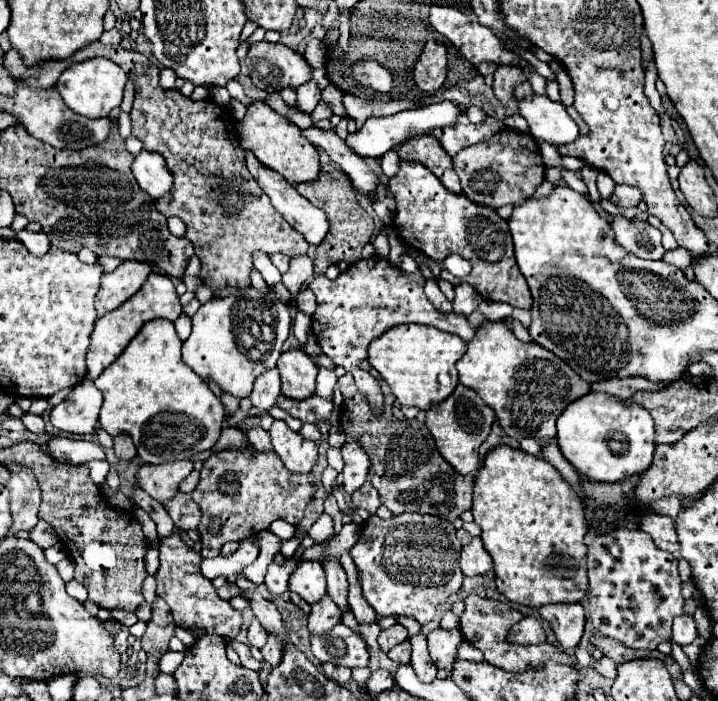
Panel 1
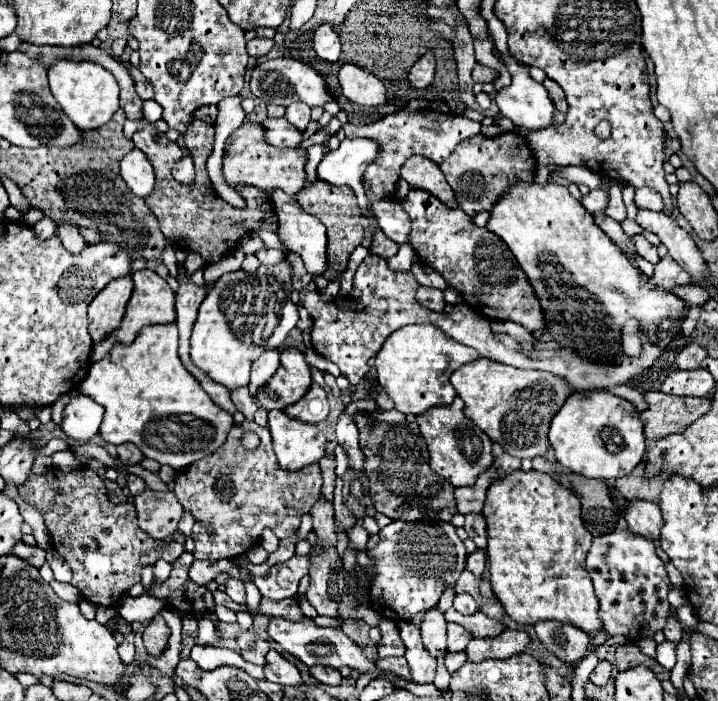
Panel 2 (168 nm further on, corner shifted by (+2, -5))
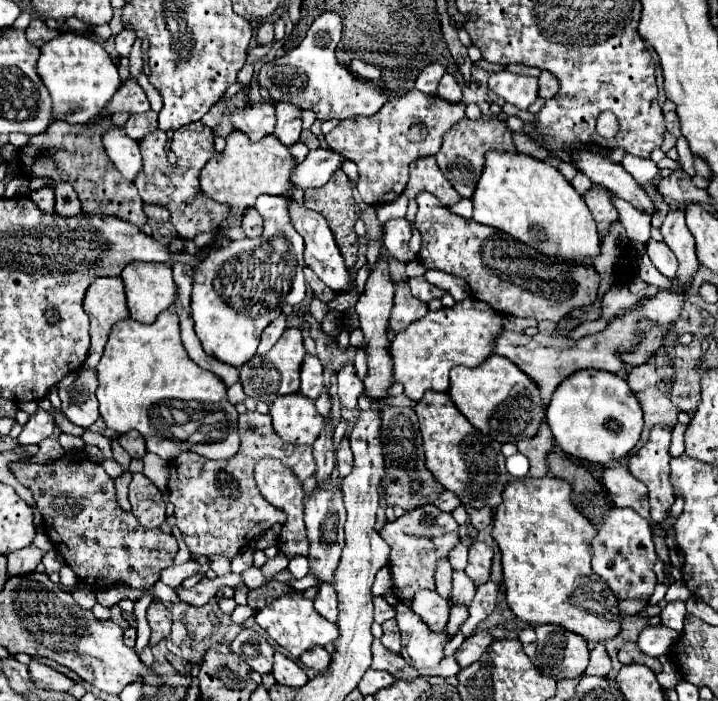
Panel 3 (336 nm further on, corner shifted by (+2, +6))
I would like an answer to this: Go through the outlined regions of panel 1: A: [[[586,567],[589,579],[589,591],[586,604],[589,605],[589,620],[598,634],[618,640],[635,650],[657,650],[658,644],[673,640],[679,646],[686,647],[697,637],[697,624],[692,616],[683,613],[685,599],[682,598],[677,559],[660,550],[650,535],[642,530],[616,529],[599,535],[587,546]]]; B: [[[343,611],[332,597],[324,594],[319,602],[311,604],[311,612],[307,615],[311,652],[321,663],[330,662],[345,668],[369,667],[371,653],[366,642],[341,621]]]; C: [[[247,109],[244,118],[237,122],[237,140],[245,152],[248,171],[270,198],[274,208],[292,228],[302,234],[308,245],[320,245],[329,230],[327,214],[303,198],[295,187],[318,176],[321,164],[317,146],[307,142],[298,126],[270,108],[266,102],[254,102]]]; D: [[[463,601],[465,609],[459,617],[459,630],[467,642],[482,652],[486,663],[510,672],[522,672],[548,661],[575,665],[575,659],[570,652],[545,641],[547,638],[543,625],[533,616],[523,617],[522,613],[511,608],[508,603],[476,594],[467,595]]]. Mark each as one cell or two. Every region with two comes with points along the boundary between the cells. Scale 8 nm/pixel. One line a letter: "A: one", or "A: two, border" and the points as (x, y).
A: two, border (682, 613), (672, 621), (670, 626), (671, 639)
B: two, border (341, 621), (324, 633), (309, 633)
C: two, border (245, 152), (250, 152), (267, 168), (279, 173), (294, 185)
D: two, border (523, 617), (507, 632), (505, 638), (519, 644), (537, 644), (544, 640)

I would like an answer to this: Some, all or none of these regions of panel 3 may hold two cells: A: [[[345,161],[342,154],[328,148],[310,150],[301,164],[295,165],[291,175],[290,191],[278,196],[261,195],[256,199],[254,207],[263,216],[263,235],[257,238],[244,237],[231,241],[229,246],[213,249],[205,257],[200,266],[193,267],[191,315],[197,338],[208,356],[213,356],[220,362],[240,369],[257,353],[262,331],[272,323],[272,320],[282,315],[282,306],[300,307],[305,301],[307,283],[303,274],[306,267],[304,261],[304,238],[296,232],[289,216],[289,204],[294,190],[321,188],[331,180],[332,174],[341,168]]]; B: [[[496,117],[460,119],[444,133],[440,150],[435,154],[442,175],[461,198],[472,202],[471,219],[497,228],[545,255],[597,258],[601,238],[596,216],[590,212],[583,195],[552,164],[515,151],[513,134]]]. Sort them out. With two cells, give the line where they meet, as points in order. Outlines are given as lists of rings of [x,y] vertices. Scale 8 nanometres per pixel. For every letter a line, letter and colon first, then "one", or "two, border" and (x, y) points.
A: one
B: two, border (514, 151), (490, 150), (485, 155), (482, 170), (469, 199)

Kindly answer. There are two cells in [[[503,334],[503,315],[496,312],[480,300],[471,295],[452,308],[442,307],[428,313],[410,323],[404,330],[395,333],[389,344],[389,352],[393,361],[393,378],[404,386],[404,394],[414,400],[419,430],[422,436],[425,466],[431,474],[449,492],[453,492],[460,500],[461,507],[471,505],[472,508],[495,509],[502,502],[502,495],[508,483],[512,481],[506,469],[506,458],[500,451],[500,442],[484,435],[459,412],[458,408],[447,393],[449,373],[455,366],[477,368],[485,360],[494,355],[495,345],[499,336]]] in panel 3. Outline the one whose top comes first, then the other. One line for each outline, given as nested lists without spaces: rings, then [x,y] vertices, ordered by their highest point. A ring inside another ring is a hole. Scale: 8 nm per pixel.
[[[471,295],[452,308],[442,307],[410,323],[395,333],[389,344],[393,378],[404,386],[404,394],[419,402],[424,393],[447,392],[449,373],[455,366],[477,368],[494,355],[495,345],[503,334],[503,315]]]
[[[428,391],[413,407],[419,420],[425,466],[430,470],[436,482],[449,492],[453,492],[459,498],[461,507],[471,505],[475,509],[487,507],[493,510],[498,507],[503,500],[502,495],[506,486],[512,481],[512,477],[506,469],[506,458],[500,451],[500,442],[492,440],[490,436],[484,435],[483,432],[470,424],[456,408],[454,402],[450,400],[447,392]]]

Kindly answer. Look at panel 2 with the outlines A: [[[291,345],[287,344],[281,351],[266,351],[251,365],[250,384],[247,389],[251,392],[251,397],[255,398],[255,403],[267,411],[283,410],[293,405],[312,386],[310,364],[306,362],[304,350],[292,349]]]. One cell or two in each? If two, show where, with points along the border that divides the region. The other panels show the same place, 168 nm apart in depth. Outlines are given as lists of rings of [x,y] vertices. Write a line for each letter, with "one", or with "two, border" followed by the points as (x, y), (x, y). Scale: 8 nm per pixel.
A: two, border (280, 351), (275, 372), (260, 388), (255, 397)

